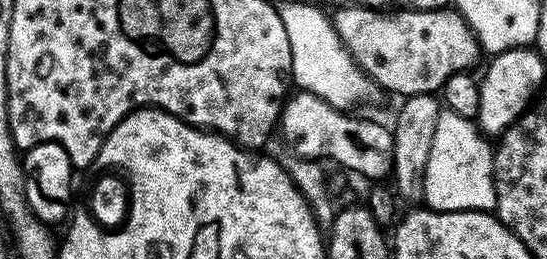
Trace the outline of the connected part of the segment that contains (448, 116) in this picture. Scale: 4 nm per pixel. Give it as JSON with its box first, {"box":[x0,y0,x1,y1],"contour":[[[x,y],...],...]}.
{"box":[424,109,496,211],"contour":[[[442,109],[435,128],[431,156],[427,156],[424,205],[431,210],[496,211],[493,183],[493,151],[490,139],[482,134],[476,121]]]}

